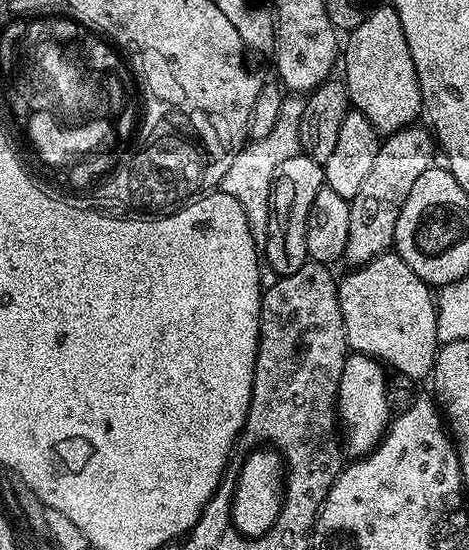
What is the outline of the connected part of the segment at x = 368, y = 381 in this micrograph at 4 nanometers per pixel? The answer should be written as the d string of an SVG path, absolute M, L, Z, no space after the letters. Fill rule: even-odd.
M354 352L346 356L343 375L337 388L337 411L339 425L343 430L343 445L353 452L354 458L365 456L379 444L389 428L391 408L389 406L390 382L385 379L386 366L374 357Z

